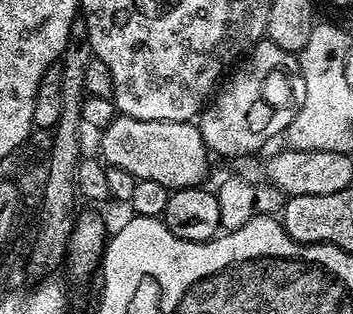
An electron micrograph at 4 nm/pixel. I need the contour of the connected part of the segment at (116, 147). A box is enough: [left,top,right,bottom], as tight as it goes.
[101,114,208,189]

